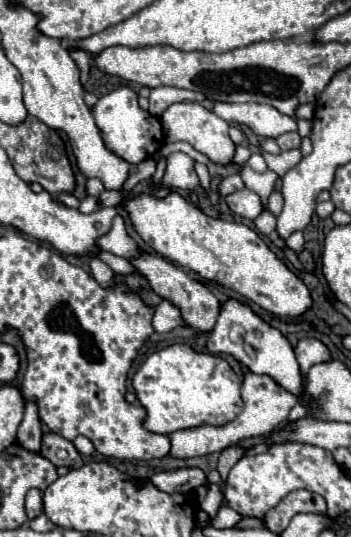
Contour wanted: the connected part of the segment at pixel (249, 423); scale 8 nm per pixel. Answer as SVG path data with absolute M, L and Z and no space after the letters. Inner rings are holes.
M244 368L244 384L242 384L242 400L244 400L244 410L236 420L228 422L226 426L196 426L188 430L178 430L168 434L170 438L170 456L172 458L194 458L194 456L204 456L212 452L222 452L228 446L234 446L236 442L244 438L254 438L254 436L264 436L278 424L288 420L290 410L296 406L298 398L292 396L290 392L282 390L270 376L256 376L248 368Z

